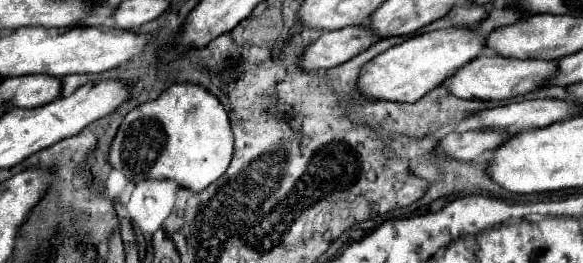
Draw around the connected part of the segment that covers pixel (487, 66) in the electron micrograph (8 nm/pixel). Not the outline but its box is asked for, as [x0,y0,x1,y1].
[445,55,557,101]

